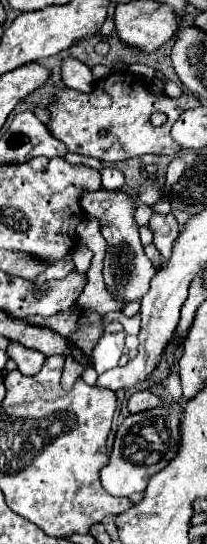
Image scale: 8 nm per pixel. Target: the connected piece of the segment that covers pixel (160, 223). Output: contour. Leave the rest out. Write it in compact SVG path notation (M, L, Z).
M152 213L150 217L150 229L154 233L154 245L158 247L158 251L162 253L162 259L168 261L170 257L170 249L180 233L178 221L172 213L162 215L162 213Z

